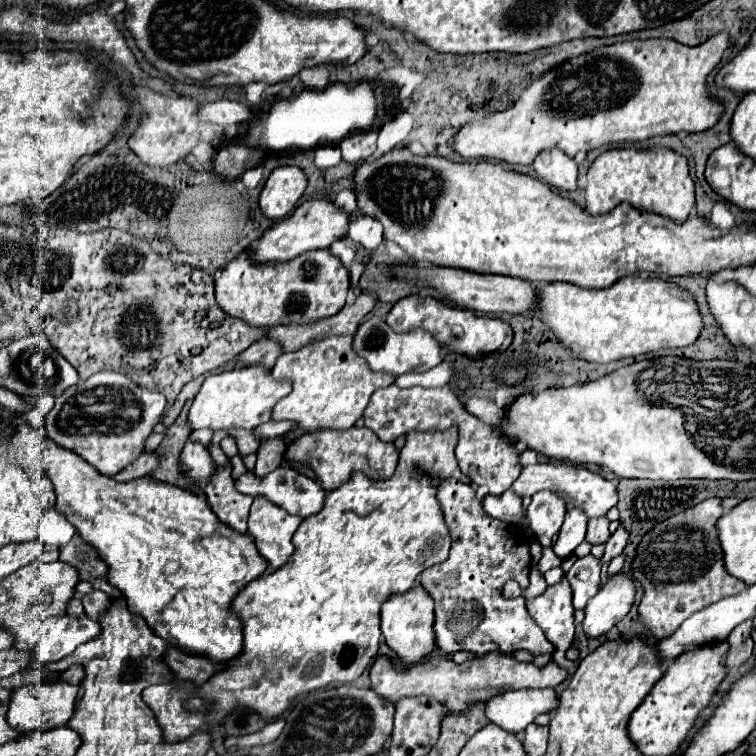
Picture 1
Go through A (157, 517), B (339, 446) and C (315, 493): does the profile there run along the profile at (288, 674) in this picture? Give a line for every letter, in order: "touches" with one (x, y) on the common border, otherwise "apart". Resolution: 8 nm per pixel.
A: touches (241, 618)
B: touches (365, 475)
C: touches (319, 510)

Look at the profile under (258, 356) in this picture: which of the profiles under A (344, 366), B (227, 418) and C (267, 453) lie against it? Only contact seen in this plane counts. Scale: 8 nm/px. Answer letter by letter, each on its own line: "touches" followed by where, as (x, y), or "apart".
A: touches (276, 360)
B: touches (255, 364)
C: apart

